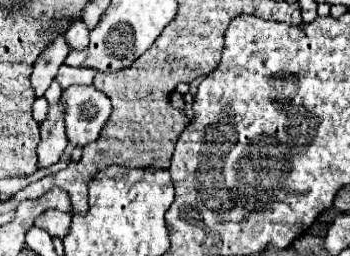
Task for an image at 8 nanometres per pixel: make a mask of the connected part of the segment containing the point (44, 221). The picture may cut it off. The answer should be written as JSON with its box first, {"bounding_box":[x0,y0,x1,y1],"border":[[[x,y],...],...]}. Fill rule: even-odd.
{"bounding_box":[35,211,71,239],"border":[[[49,211],[37,217],[35,221],[35,227],[45,229],[51,237],[59,239],[63,239],[69,233],[69,225],[71,225],[71,213],[61,213],[61,211]]]}

